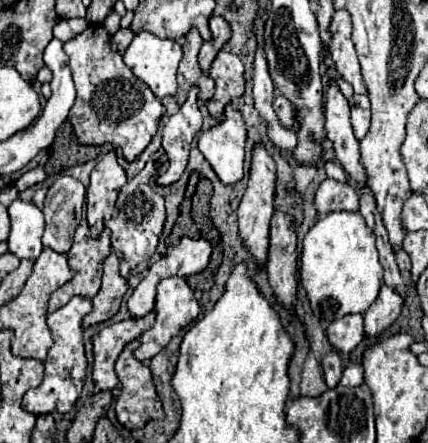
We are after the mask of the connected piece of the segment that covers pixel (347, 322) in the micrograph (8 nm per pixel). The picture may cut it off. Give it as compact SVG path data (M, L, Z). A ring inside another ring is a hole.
M349 314L341 320L331 322L327 328L327 338L329 338L331 346L343 354L353 352L359 346L359 342L363 340L363 336L365 336L365 332L363 332L361 314Z

